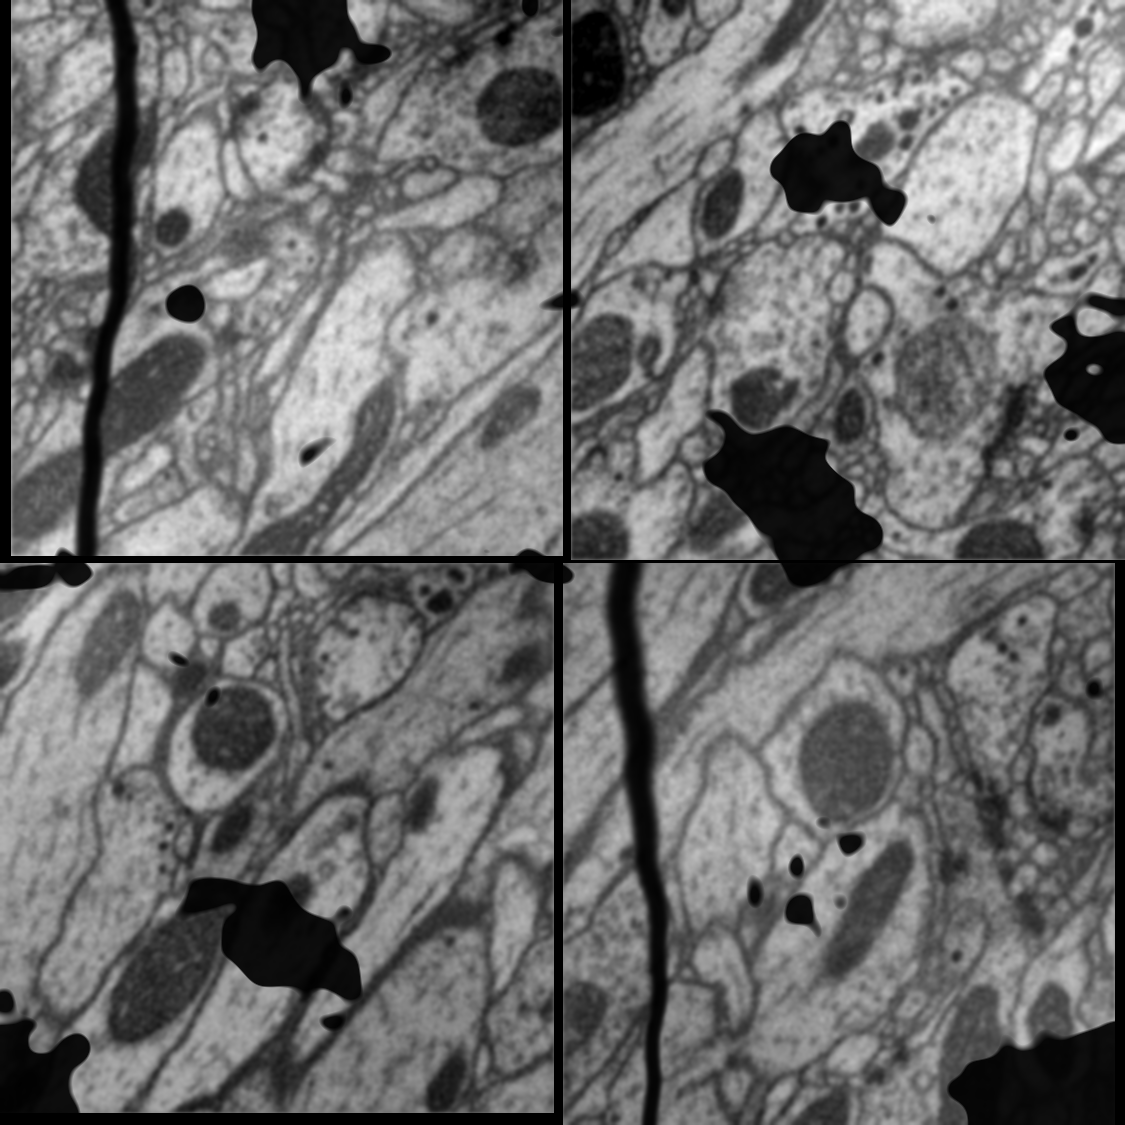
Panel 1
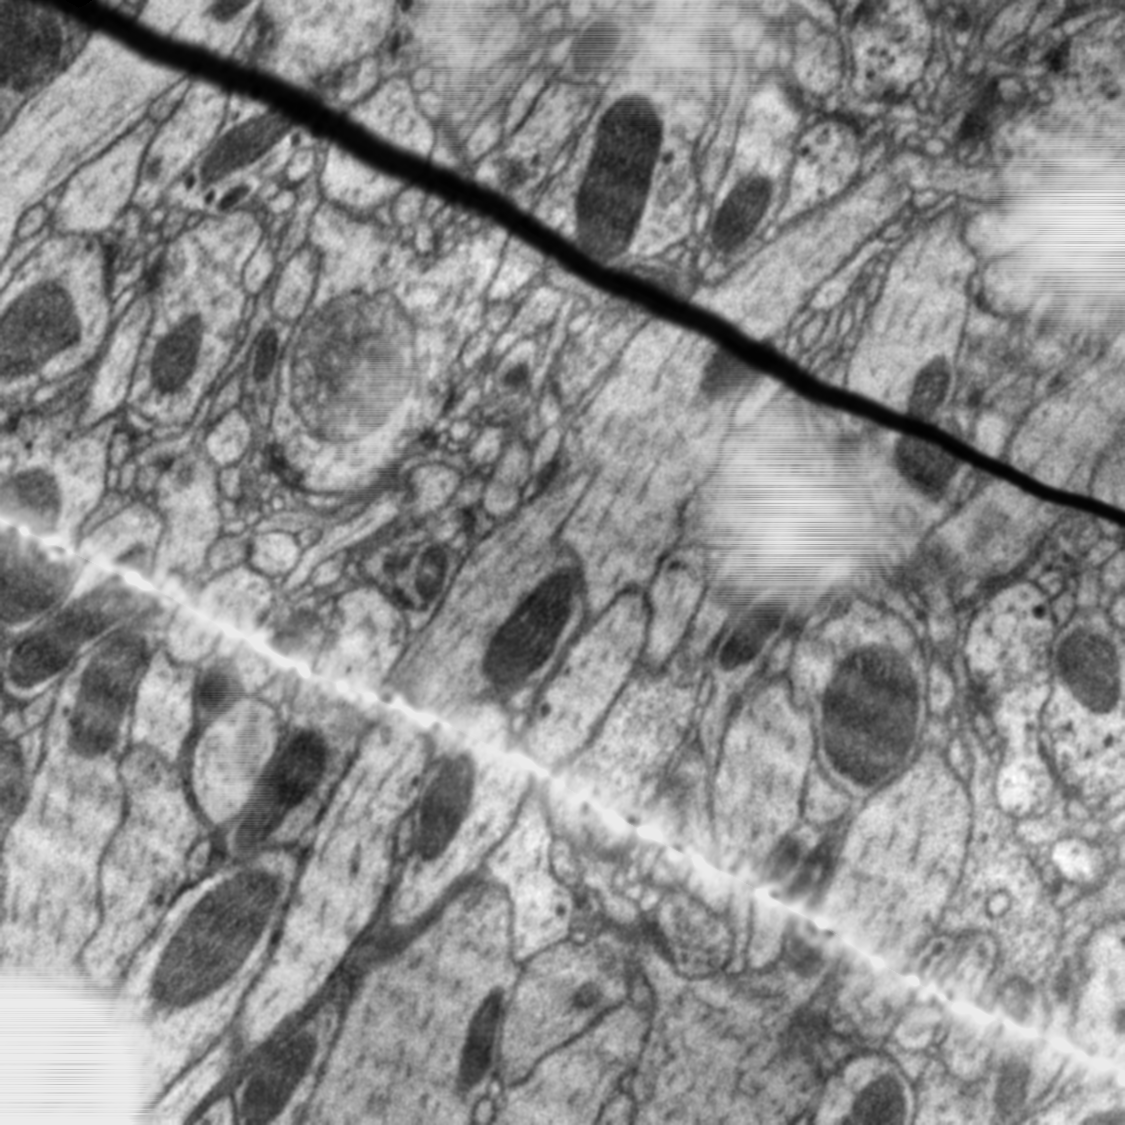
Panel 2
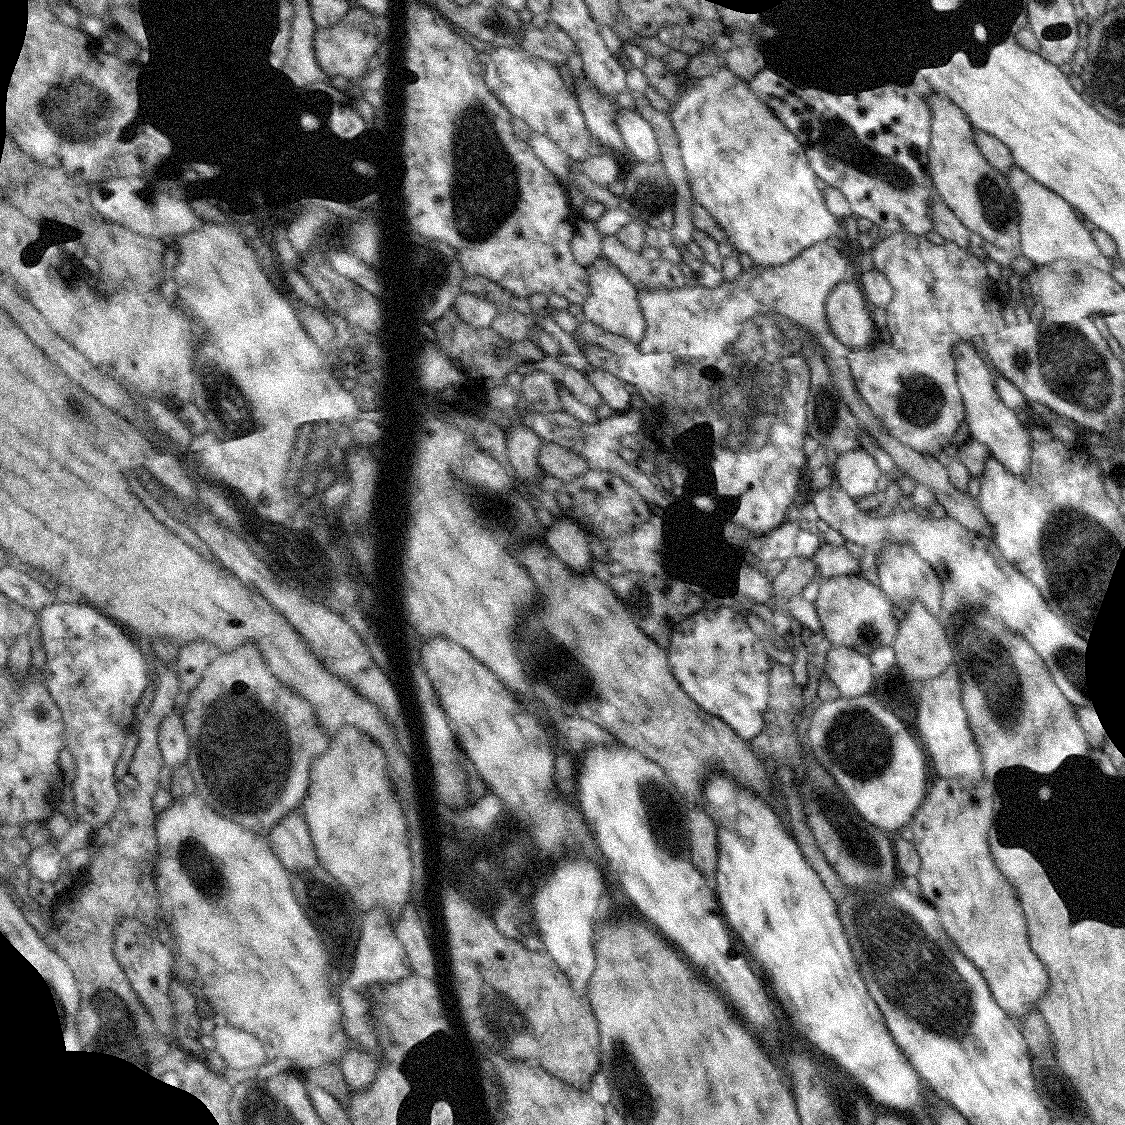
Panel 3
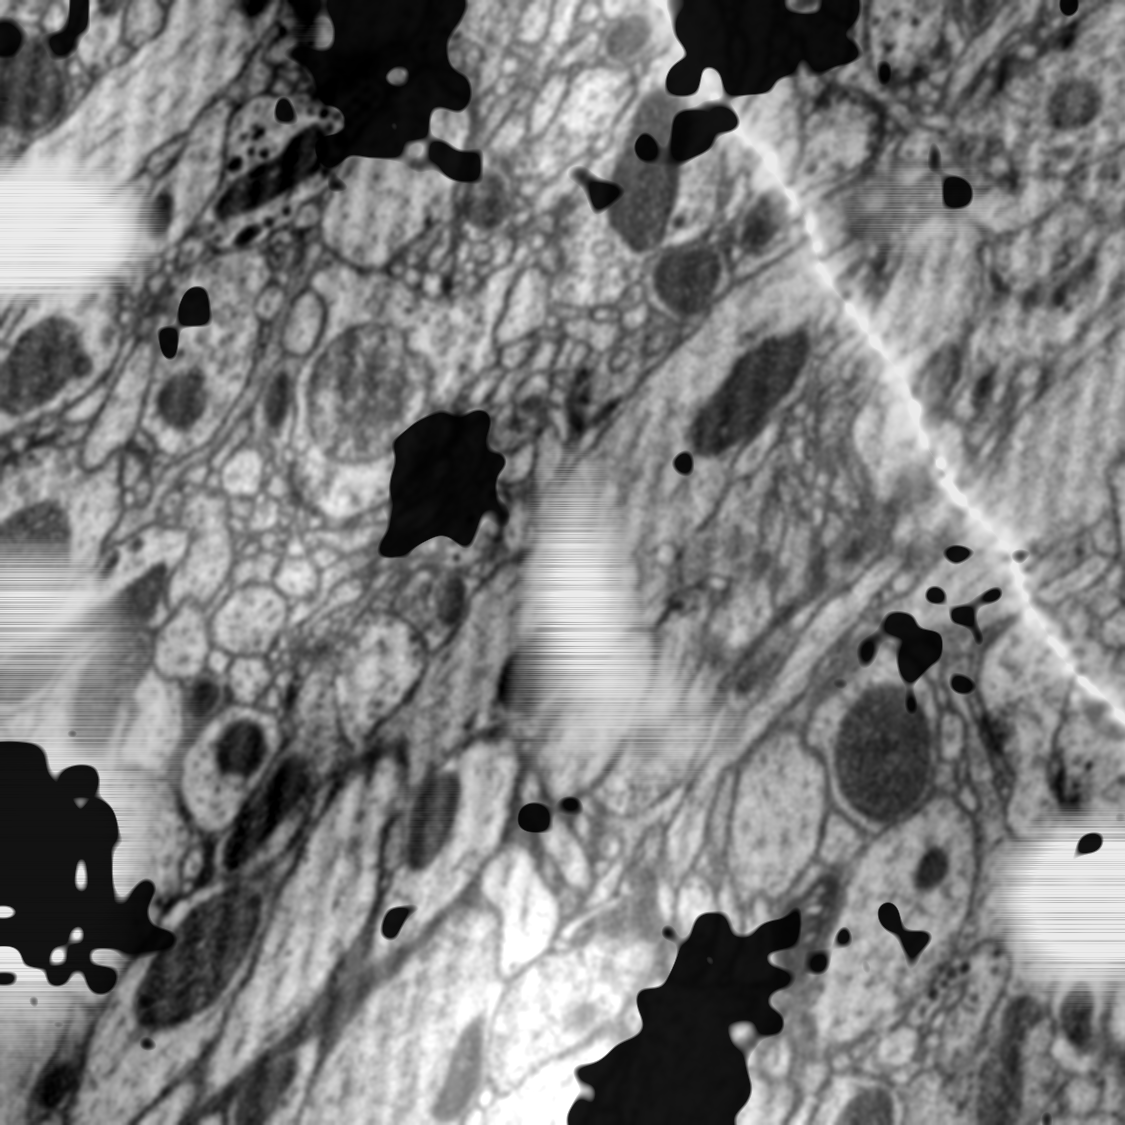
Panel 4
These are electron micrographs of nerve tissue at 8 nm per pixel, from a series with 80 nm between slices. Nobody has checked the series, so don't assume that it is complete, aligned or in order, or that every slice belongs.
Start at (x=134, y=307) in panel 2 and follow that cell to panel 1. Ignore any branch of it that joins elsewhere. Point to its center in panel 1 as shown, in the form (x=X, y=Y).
(x=684, y=405)

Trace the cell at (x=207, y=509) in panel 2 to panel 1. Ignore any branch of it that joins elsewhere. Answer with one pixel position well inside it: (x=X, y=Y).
(x=178, y=571)

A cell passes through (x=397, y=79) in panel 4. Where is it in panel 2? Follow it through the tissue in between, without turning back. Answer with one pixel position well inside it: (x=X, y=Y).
(x=366, y=80)

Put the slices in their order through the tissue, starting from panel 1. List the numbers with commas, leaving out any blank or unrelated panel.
1, 3, 4, 2

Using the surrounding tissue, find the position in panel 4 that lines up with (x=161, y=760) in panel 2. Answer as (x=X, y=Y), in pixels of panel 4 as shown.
(x=154, y=767)

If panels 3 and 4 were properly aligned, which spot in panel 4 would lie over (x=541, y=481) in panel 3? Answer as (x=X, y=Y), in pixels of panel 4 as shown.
(x=536, y=485)

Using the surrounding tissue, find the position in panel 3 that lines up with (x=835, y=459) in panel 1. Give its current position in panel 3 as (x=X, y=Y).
(x=840, y=466)

